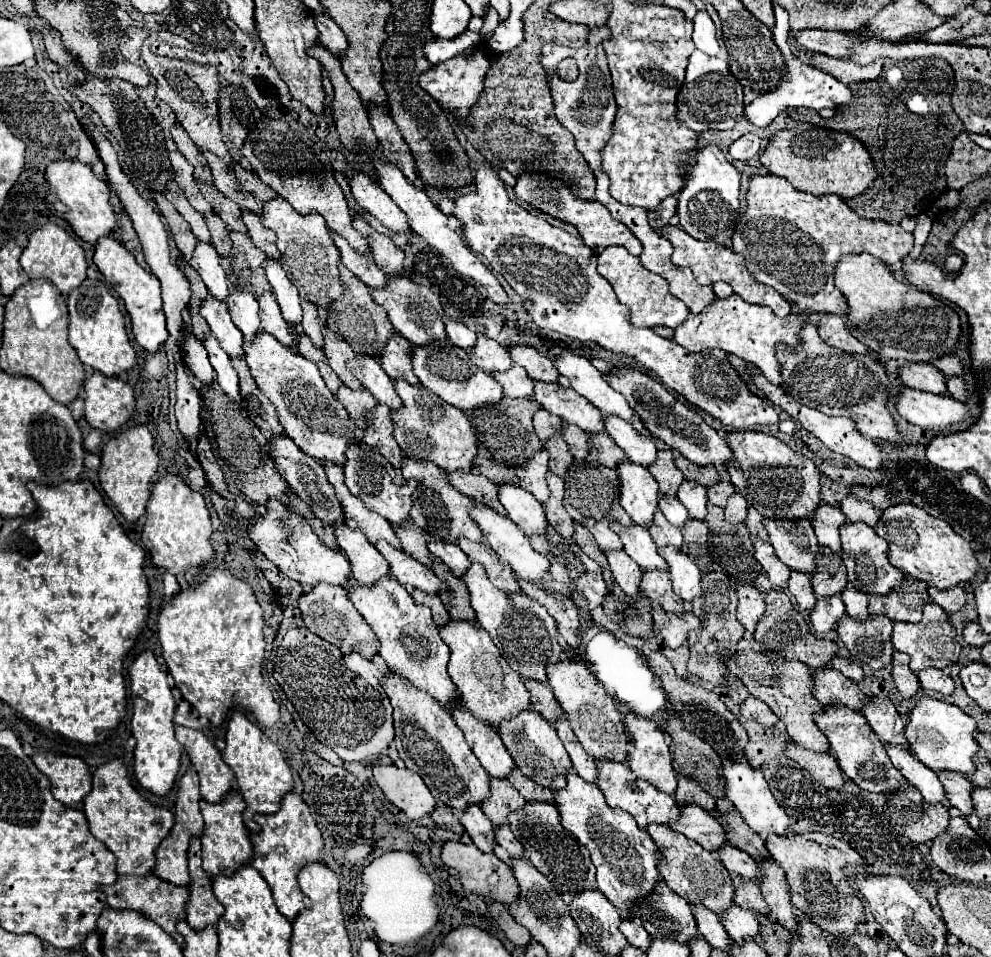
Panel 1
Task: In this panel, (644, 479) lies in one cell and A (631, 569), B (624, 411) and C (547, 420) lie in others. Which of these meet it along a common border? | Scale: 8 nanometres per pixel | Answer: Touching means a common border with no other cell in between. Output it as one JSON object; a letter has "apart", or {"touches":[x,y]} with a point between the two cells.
{"A":"apart","B":"apart","C":"apart"}

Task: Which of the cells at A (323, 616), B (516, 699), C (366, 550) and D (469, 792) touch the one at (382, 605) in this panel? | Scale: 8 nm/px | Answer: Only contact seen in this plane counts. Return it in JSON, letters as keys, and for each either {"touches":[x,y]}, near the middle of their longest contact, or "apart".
{"A":{"touches":[362,617]},"B":{"touches":[447,660]},"C":{"touches":[368,584]},"D":{"touches":[419,688]}}

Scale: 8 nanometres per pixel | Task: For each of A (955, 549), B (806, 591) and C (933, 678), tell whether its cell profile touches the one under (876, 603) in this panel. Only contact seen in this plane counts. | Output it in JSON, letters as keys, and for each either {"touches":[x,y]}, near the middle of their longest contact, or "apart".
{"A":{"touches":[917,578]},"B":"apart","C":"apart"}

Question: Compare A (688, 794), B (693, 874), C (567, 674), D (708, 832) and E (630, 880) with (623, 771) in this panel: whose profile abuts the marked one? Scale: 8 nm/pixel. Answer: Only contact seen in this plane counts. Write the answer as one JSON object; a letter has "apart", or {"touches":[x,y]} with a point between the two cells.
{"A":{"touches":[676,801]},"B":{"touches":[656,823]},"C":{"touches":[611,759]},"D":{"touches":[677,817]},"E":{"touches":[619,807]}}

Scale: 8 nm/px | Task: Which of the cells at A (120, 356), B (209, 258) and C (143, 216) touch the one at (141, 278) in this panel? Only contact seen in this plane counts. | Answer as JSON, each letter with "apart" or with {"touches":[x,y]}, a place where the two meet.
{"A":{"touches":[112,290]},"B":"apart","C":{"touches":[161,301]}}

